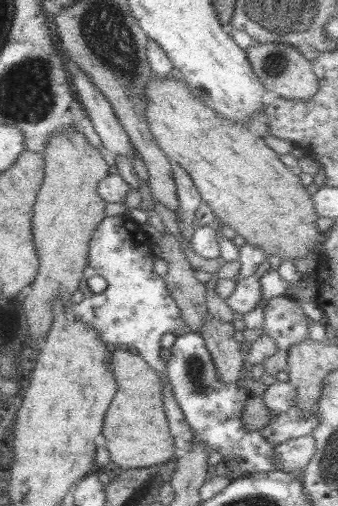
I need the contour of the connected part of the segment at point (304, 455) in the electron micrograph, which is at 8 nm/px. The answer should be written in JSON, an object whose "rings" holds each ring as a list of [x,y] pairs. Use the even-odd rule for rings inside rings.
{"rings":[[[304,435],[277,444],[274,453],[279,463],[279,470],[292,473],[297,469],[304,469],[314,455],[315,447],[315,439],[312,435]]]}

